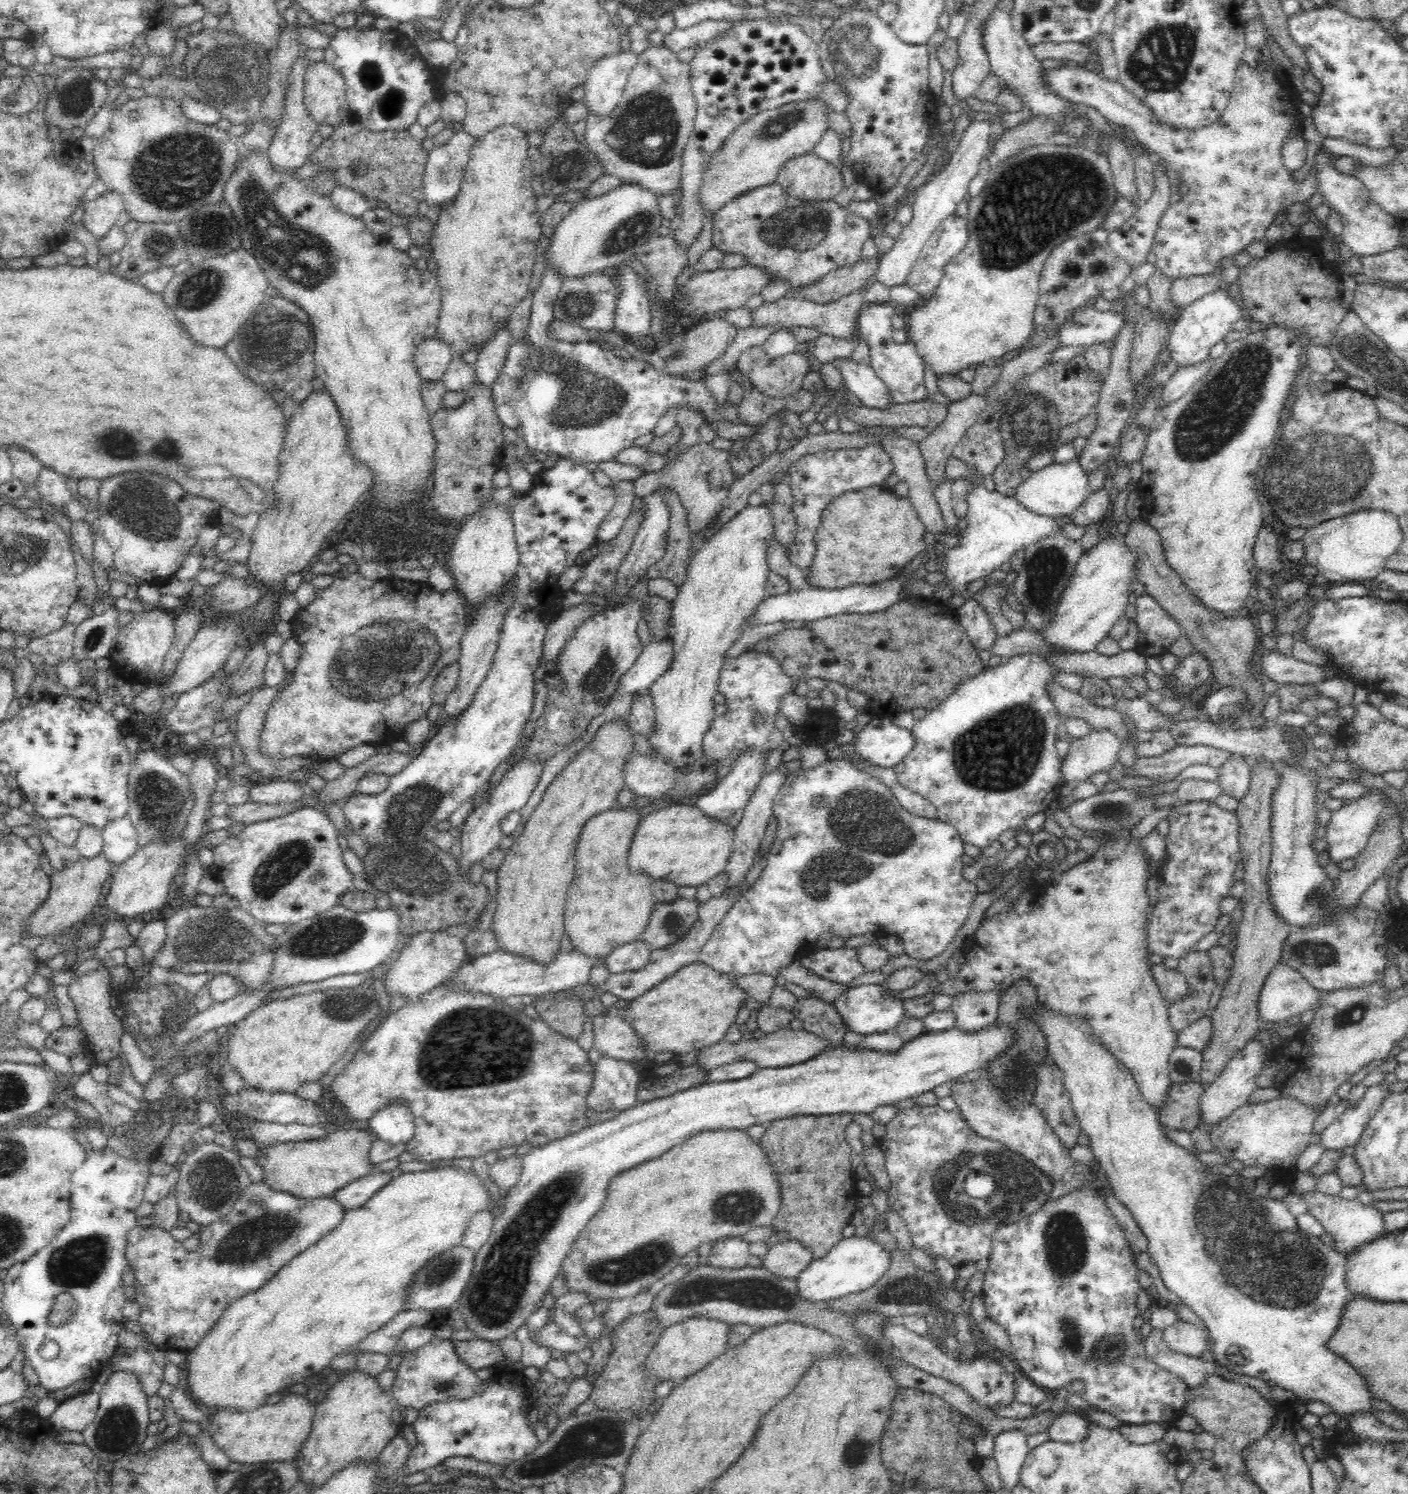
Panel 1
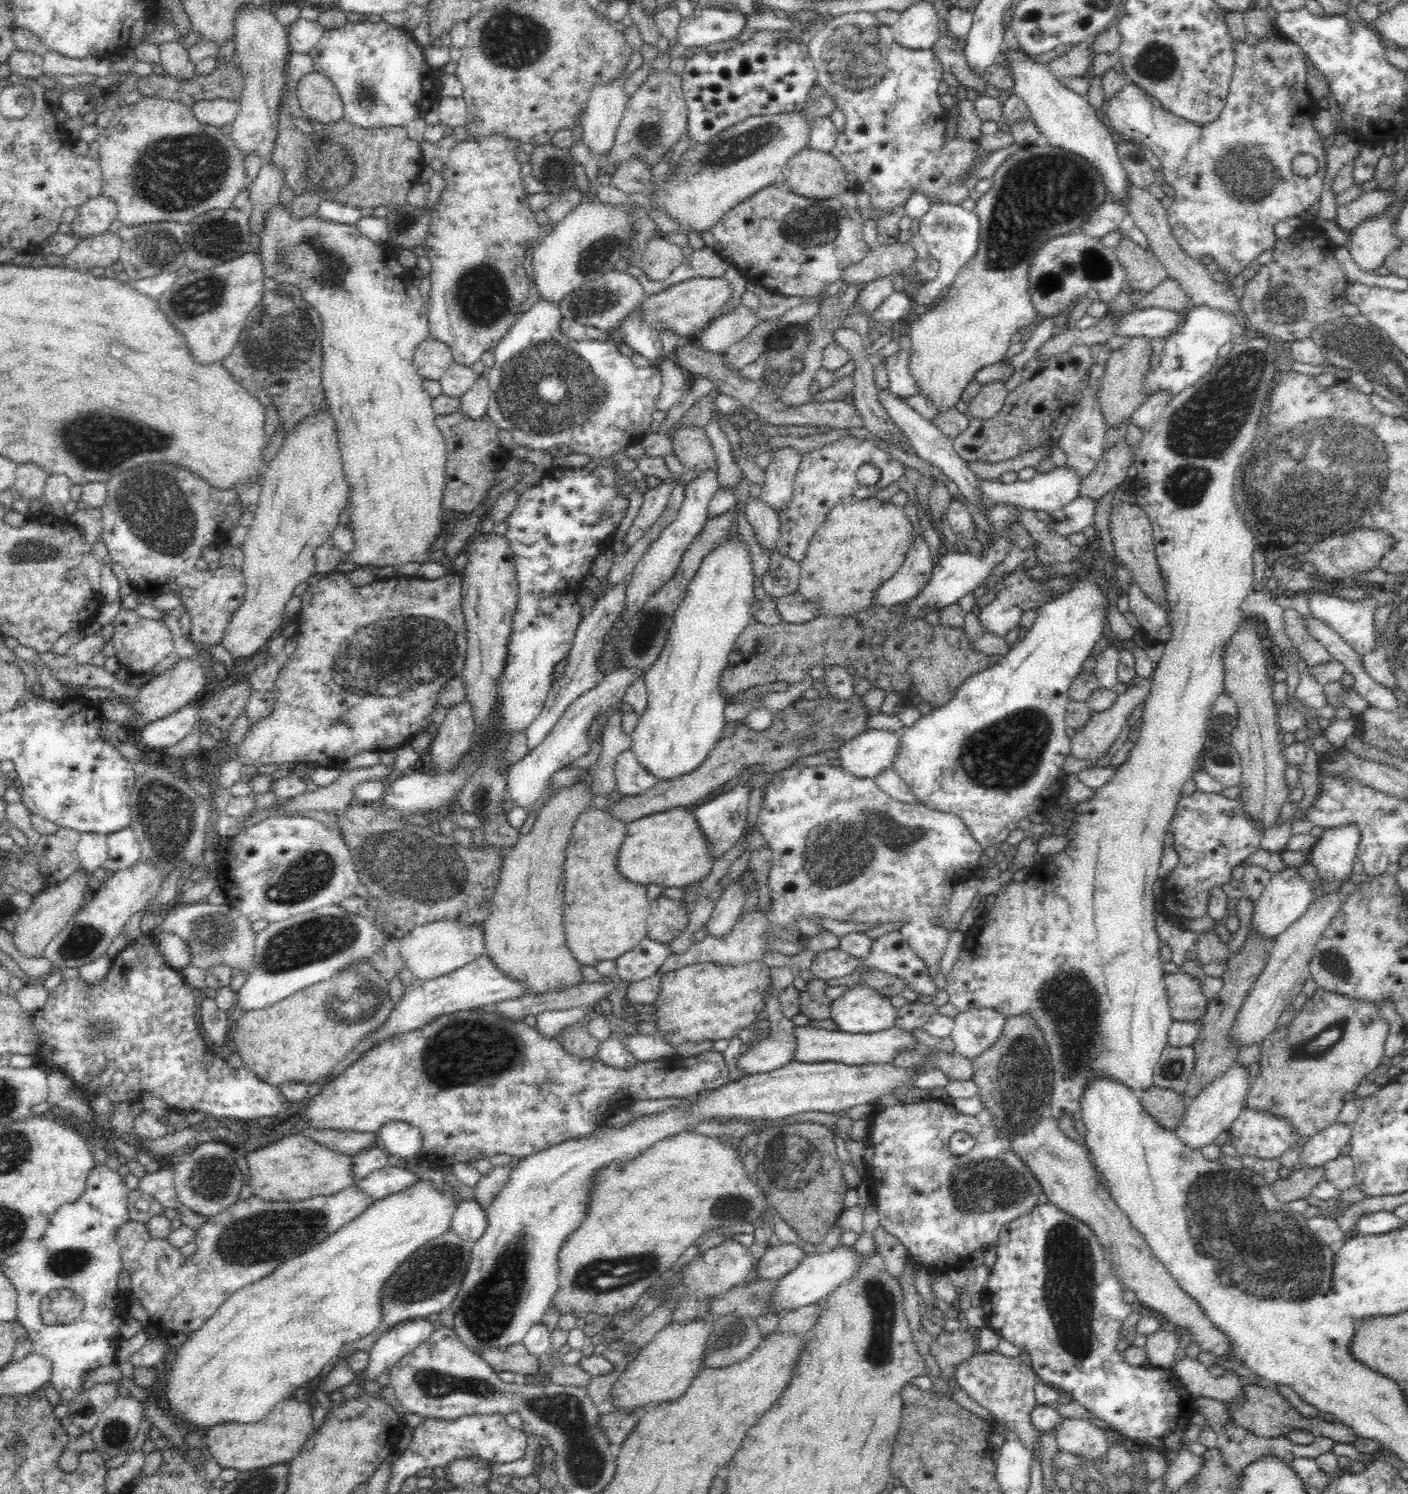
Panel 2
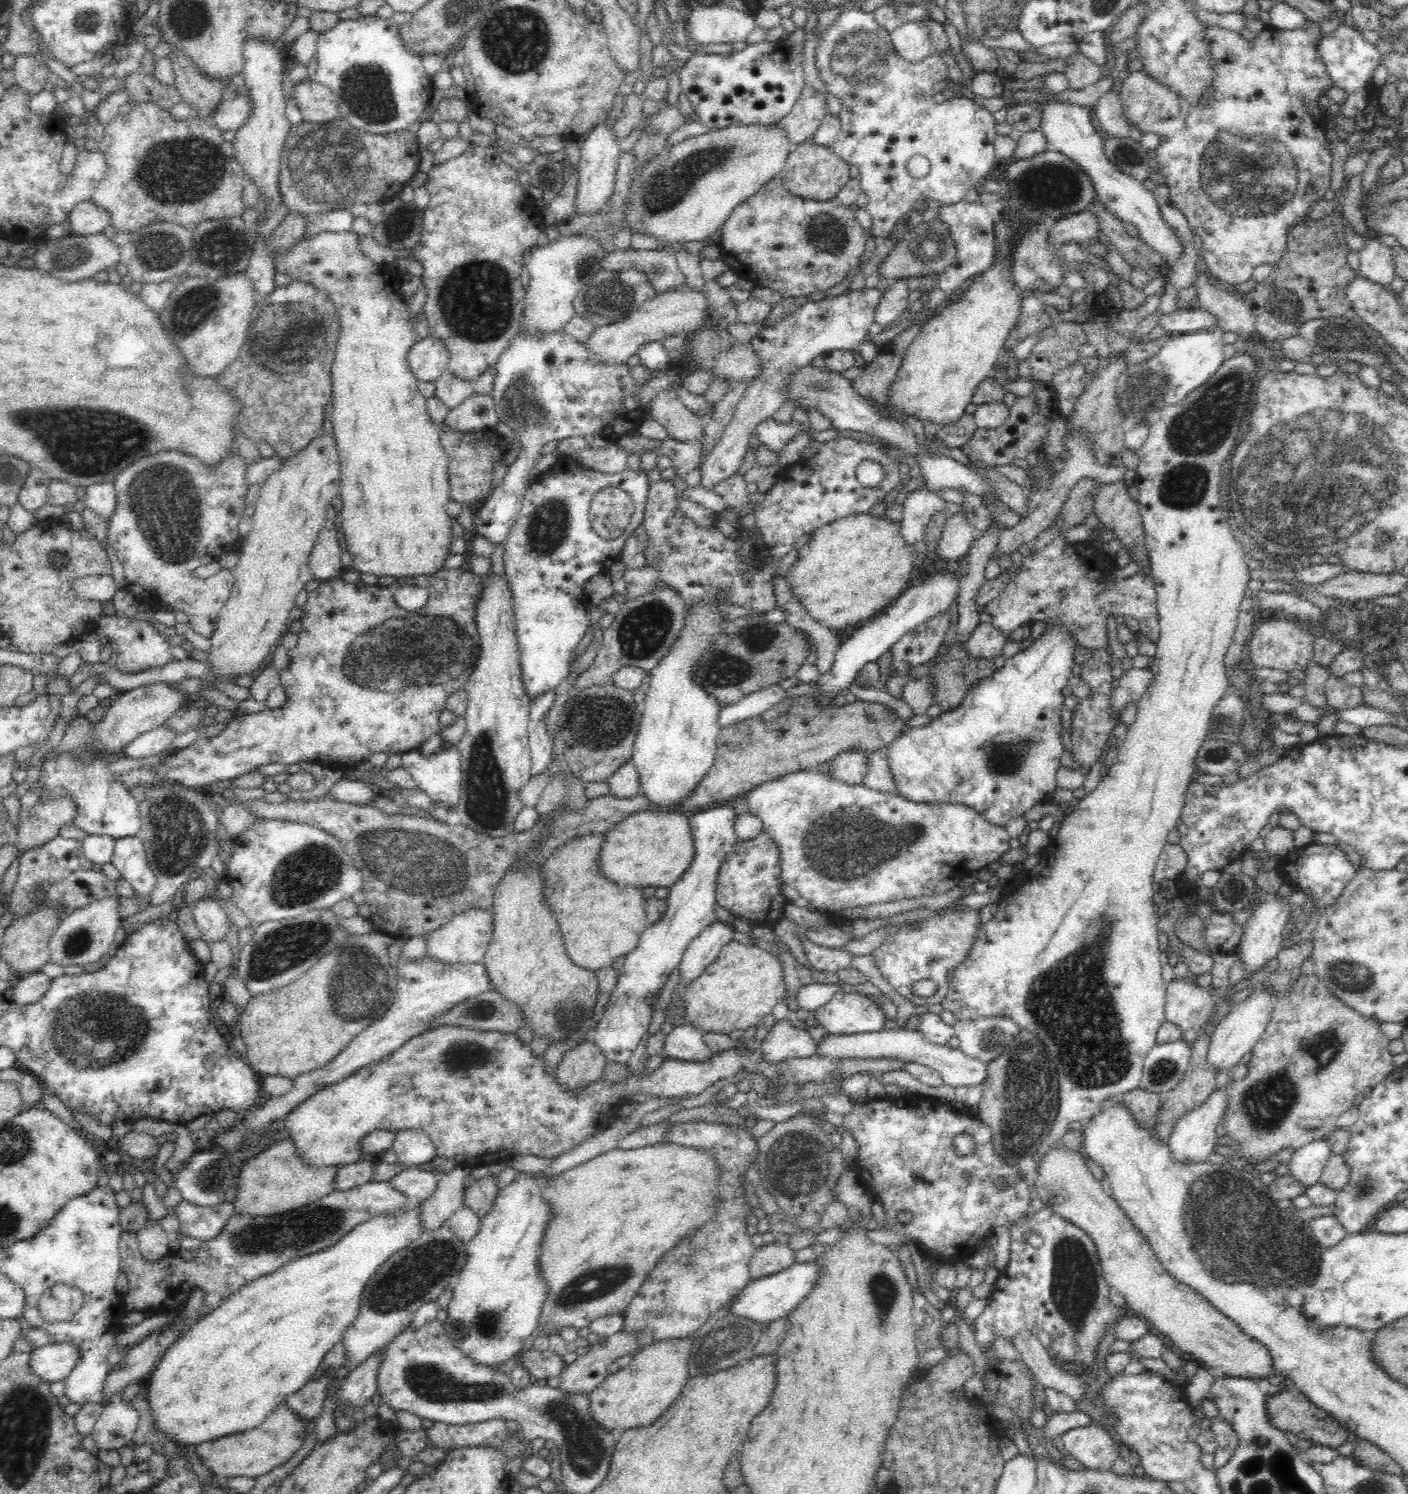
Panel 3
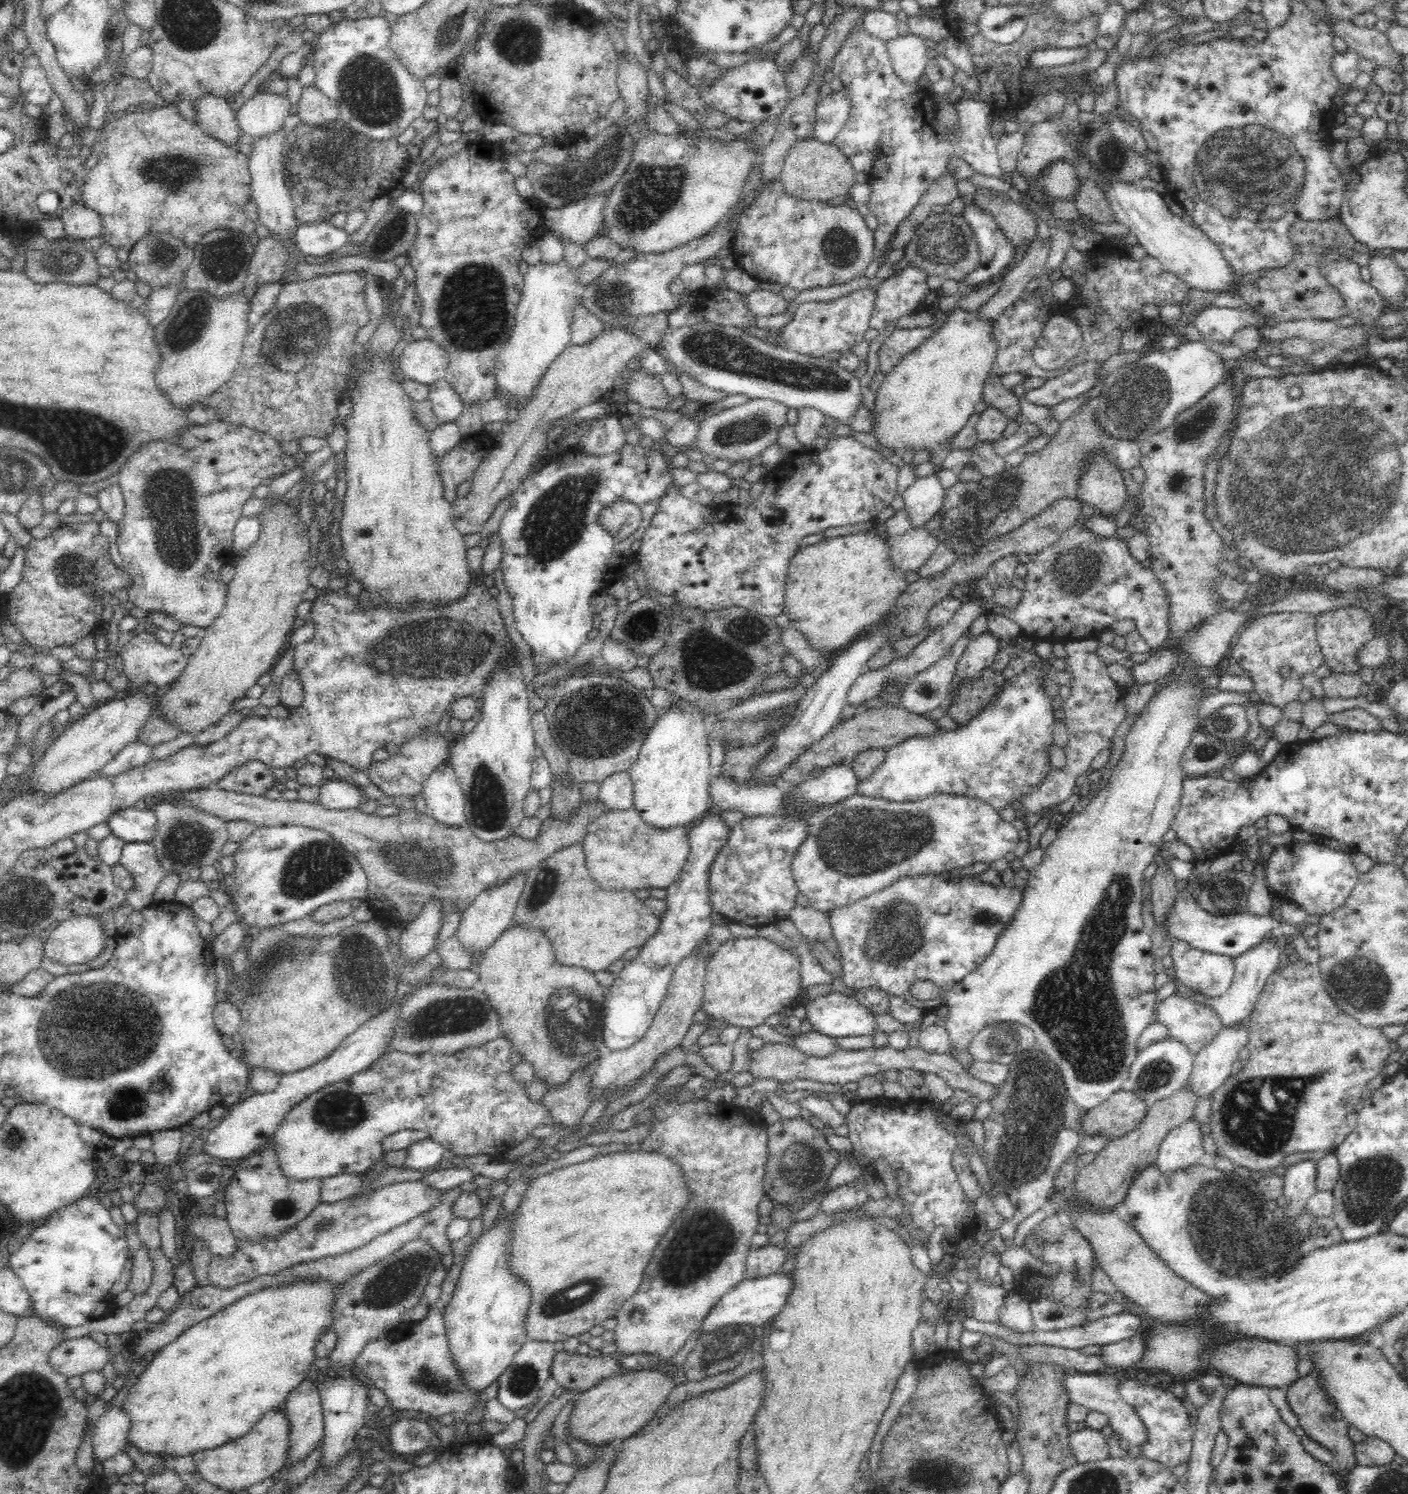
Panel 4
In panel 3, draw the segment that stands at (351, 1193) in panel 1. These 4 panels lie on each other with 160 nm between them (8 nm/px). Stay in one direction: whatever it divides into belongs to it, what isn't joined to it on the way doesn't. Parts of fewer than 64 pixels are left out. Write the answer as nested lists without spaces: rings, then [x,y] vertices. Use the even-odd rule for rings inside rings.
[[[403,1166],[400,1172],[394,1172],[390,1180],[384,1180],[390,1183],[396,1191],[406,1195],[411,1202],[421,1203],[426,1200],[436,1190],[438,1175],[430,1173],[424,1169]]]

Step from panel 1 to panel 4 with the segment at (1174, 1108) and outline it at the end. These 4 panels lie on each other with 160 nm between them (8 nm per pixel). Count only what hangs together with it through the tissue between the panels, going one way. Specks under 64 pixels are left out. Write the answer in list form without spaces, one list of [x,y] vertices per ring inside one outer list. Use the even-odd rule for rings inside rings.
[[[1119,1090],[1096,1108],[1082,1113],[1081,1134],[1103,1134],[1106,1138],[1126,1136],[1139,1127],[1149,1106],[1134,1092]]]

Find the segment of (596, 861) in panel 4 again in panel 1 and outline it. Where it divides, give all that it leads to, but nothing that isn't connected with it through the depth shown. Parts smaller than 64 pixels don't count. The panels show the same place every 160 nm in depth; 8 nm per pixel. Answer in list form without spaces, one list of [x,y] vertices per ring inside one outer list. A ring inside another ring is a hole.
[[[673,803],[645,816],[630,850],[630,868],[644,868],[652,878],[664,878],[678,886],[698,886],[725,872],[734,852],[736,827],[714,820],[696,806]]]

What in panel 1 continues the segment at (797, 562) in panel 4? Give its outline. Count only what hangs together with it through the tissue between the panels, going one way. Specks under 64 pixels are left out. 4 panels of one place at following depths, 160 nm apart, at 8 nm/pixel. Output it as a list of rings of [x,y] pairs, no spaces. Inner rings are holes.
[[[885,485],[850,490],[824,507],[815,534],[817,551],[807,573],[808,585],[838,589],[854,584],[891,580],[925,548],[925,526],[908,496],[898,496]]]

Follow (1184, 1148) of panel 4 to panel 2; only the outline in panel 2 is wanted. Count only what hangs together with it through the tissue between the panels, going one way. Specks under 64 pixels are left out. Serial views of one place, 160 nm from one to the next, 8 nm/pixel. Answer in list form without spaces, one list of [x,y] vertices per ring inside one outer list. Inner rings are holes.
[[[1235,1063],[1226,1073],[1210,1083],[1198,1096],[1190,1098],[1185,1115],[1179,1127],[1174,1130],[1176,1136],[1190,1148],[1199,1150],[1202,1146],[1213,1144],[1219,1134],[1230,1128],[1238,1118],[1240,1111],[1246,1107],[1246,1097],[1253,1080],[1250,1079],[1246,1066]]]

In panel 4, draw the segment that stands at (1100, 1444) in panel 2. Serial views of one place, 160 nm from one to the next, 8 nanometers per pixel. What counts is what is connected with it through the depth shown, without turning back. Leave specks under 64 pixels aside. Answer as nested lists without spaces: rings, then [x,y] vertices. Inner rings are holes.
[[[1084,1427],[1070,1432],[1070,1448],[1078,1463],[1094,1462],[1110,1456],[1106,1430]]]

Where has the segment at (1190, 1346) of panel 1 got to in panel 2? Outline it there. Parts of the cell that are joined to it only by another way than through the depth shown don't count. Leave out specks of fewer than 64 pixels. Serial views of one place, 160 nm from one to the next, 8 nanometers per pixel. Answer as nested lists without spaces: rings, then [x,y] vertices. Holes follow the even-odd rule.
[[[1168,1326],[1148,1335],[1146,1348],[1150,1357],[1150,1365],[1153,1368],[1170,1369],[1172,1360],[1175,1360],[1174,1356],[1176,1356],[1179,1342],[1178,1332]]]

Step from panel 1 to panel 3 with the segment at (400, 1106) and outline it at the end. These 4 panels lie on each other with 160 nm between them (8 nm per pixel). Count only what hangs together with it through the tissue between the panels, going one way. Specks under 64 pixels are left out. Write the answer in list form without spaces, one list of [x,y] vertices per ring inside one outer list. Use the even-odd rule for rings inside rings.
[[[415,1128],[396,1131],[390,1149],[397,1156],[398,1163],[417,1168],[434,1158],[434,1143],[427,1134]]]

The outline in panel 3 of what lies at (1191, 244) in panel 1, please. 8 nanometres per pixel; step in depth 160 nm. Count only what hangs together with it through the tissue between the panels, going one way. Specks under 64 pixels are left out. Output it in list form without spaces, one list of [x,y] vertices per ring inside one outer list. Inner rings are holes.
[[[1309,21],[1305,29],[1296,29],[1293,31],[1273,30],[1265,28],[1257,34],[1255,39],[1246,40],[1238,31],[1230,31],[1220,27],[1208,27],[1203,32],[1203,38],[1209,44],[1209,51],[1215,60],[1215,75],[1213,76],[1213,91],[1210,106],[1191,106],[1186,99],[1178,97],[1174,91],[1170,91],[1168,87],[1156,83],[1154,79],[1150,79],[1144,71],[1138,70],[1130,72],[1119,83],[1120,103],[1124,108],[1124,115],[1128,119],[1130,126],[1136,127],[1141,134],[1154,133],[1159,136],[1160,142],[1155,148],[1157,160],[1157,172],[1164,177],[1165,185],[1169,189],[1169,203],[1174,206],[1188,221],[1189,228],[1200,247],[1202,255],[1205,259],[1208,272],[1213,279],[1227,282],[1228,284],[1241,284],[1252,278],[1252,272],[1259,264],[1273,264],[1282,258],[1284,250],[1286,250],[1286,234],[1288,229],[1305,220],[1306,214],[1312,202],[1320,200],[1324,196],[1324,192],[1330,191],[1330,172],[1332,170],[1333,156],[1328,146],[1325,127],[1327,126],[1327,114],[1320,109],[1318,98],[1324,95],[1326,88],[1332,86],[1328,73],[1322,59],[1318,57],[1314,41],[1318,36],[1322,35],[1322,29],[1316,21]]]

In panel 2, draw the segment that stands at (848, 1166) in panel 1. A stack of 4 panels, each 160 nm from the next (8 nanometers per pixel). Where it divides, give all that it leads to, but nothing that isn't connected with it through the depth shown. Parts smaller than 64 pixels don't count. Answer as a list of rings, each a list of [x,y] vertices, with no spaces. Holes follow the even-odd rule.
[[[796,1122],[784,1124],[777,1128],[770,1127],[757,1134],[757,1144],[754,1147],[757,1156],[757,1168],[755,1174],[760,1188],[767,1198],[767,1204],[773,1206],[780,1218],[790,1226],[797,1234],[798,1238],[804,1242],[812,1244],[816,1250],[823,1249],[824,1238],[826,1234],[832,1231],[837,1218],[844,1208],[844,1199],[849,1185],[842,1174],[842,1163],[836,1154],[836,1145],[834,1145],[834,1133],[832,1129],[818,1122]],[[778,1134],[794,1134],[806,1140],[812,1146],[820,1151],[820,1170],[810,1177],[810,1180],[804,1184],[804,1188],[778,1188],[778,1186],[788,1186],[788,1184],[774,1184],[770,1180],[766,1170],[764,1170],[764,1158],[768,1144],[778,1136]]]

